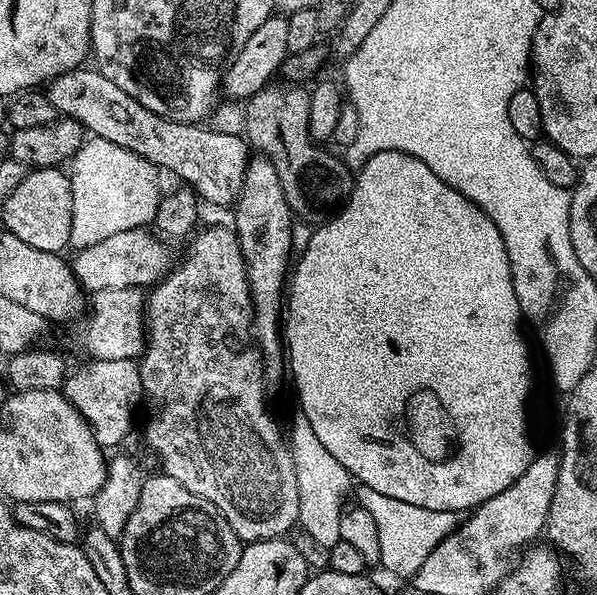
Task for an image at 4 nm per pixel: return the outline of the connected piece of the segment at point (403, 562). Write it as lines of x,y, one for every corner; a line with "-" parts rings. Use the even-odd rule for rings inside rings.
357,485
354,496
355,494
355,501
366,508
370,516
374,516
374,525
378,527
379,565
385,566
392,574
416,575
430,552
434,552
435,546
454,533
462,522
461,515
455,510
438,512
430,508
418,508
403,500
394,500
394,496
382,496
382,492
374,492
374,488

